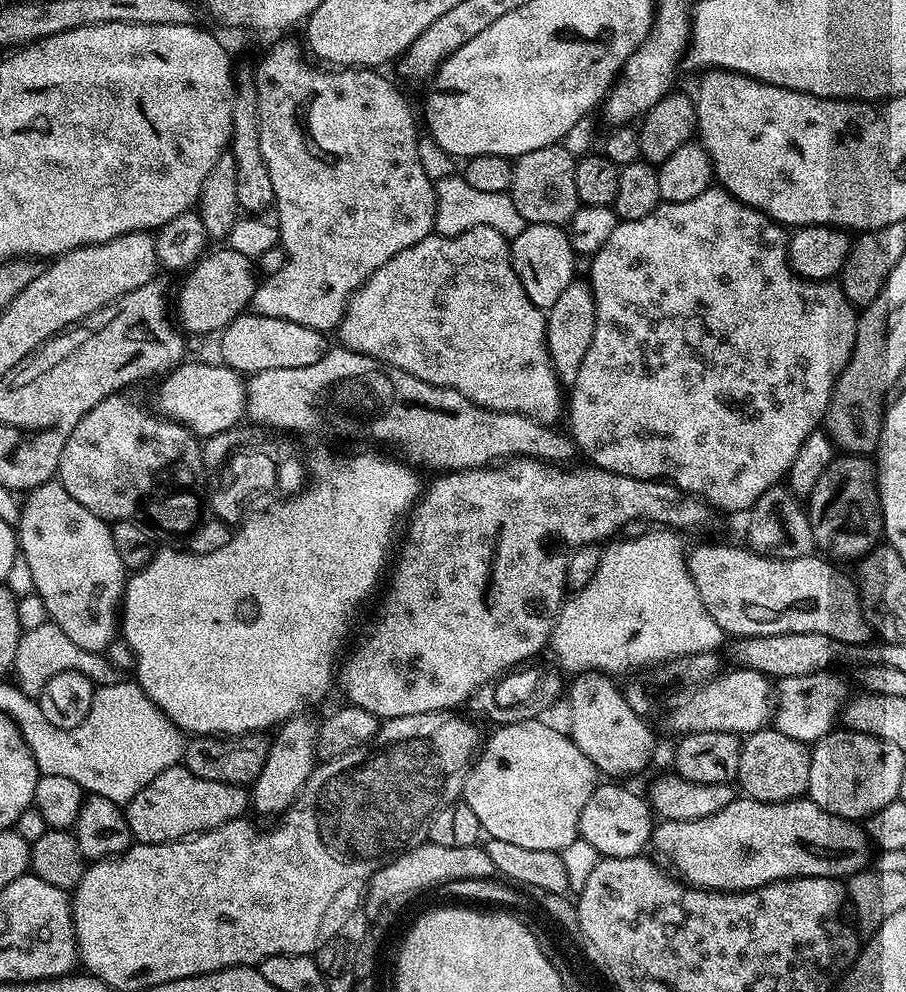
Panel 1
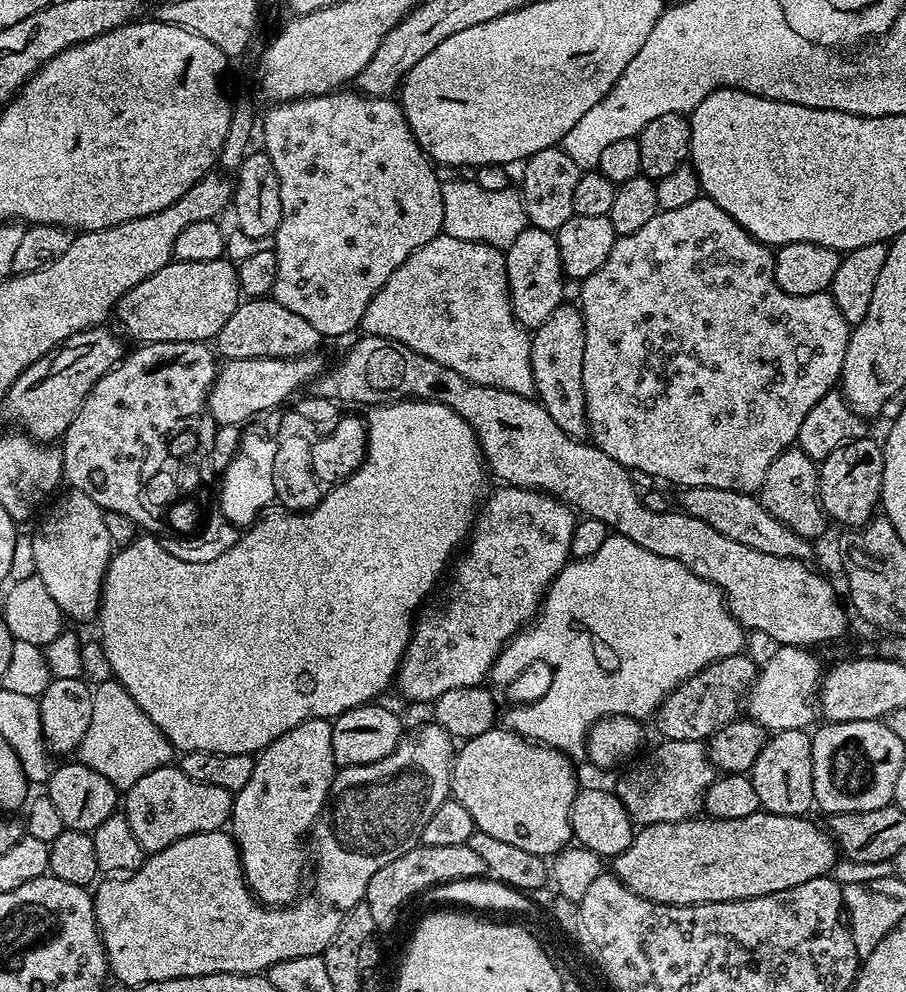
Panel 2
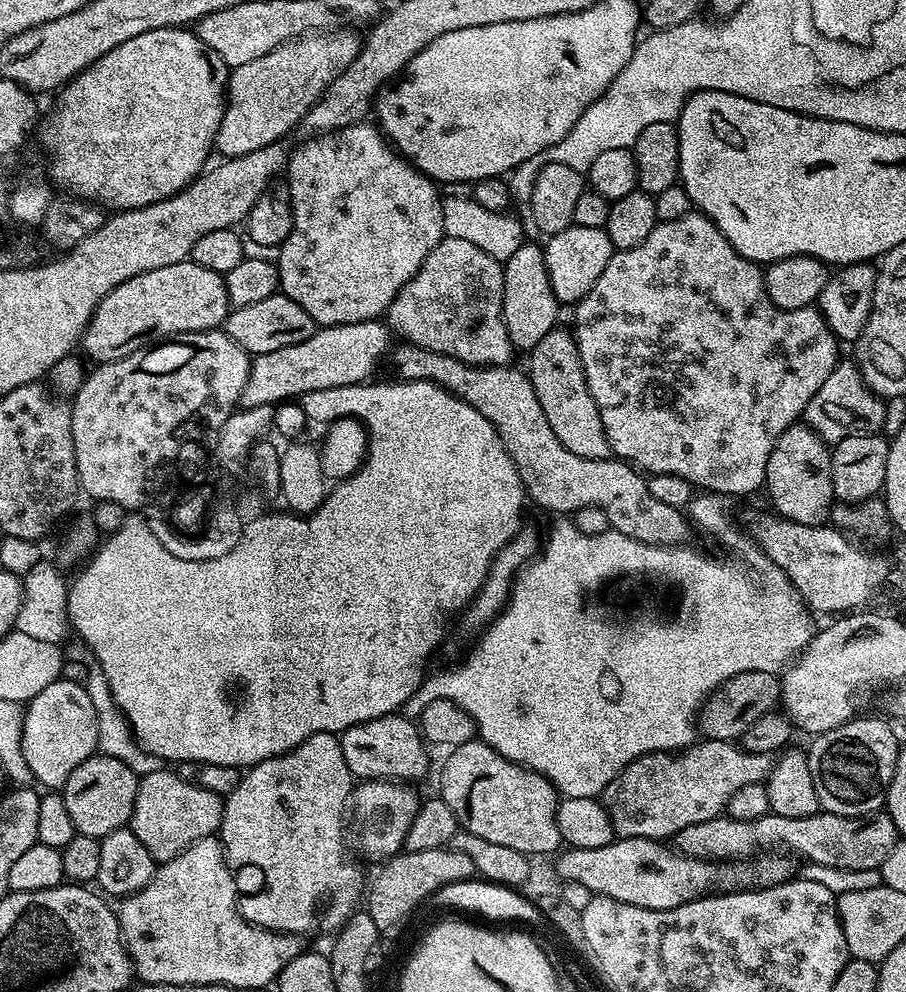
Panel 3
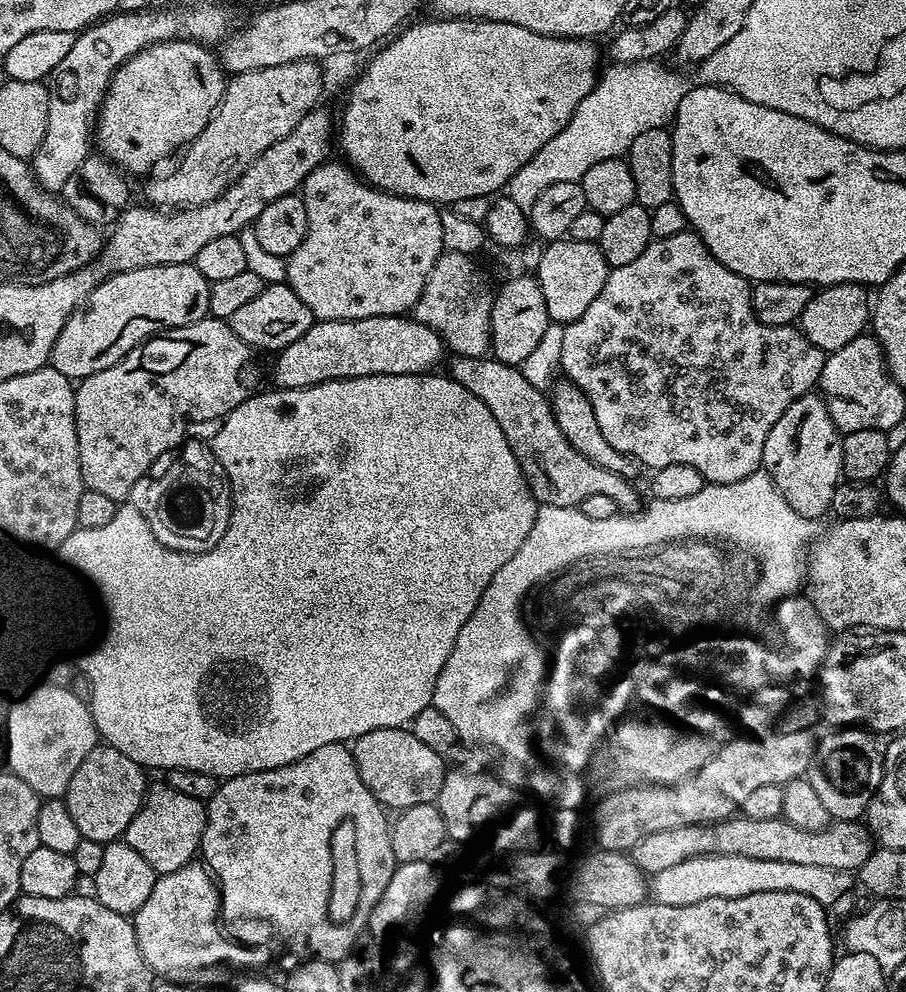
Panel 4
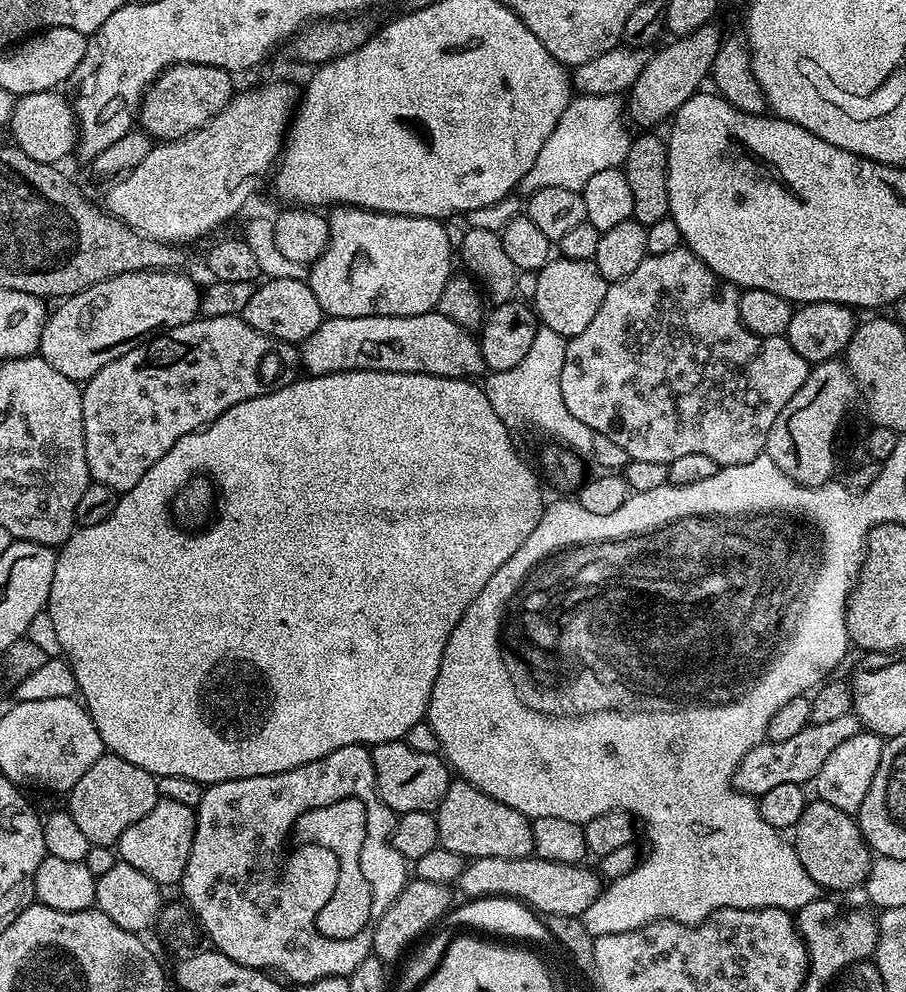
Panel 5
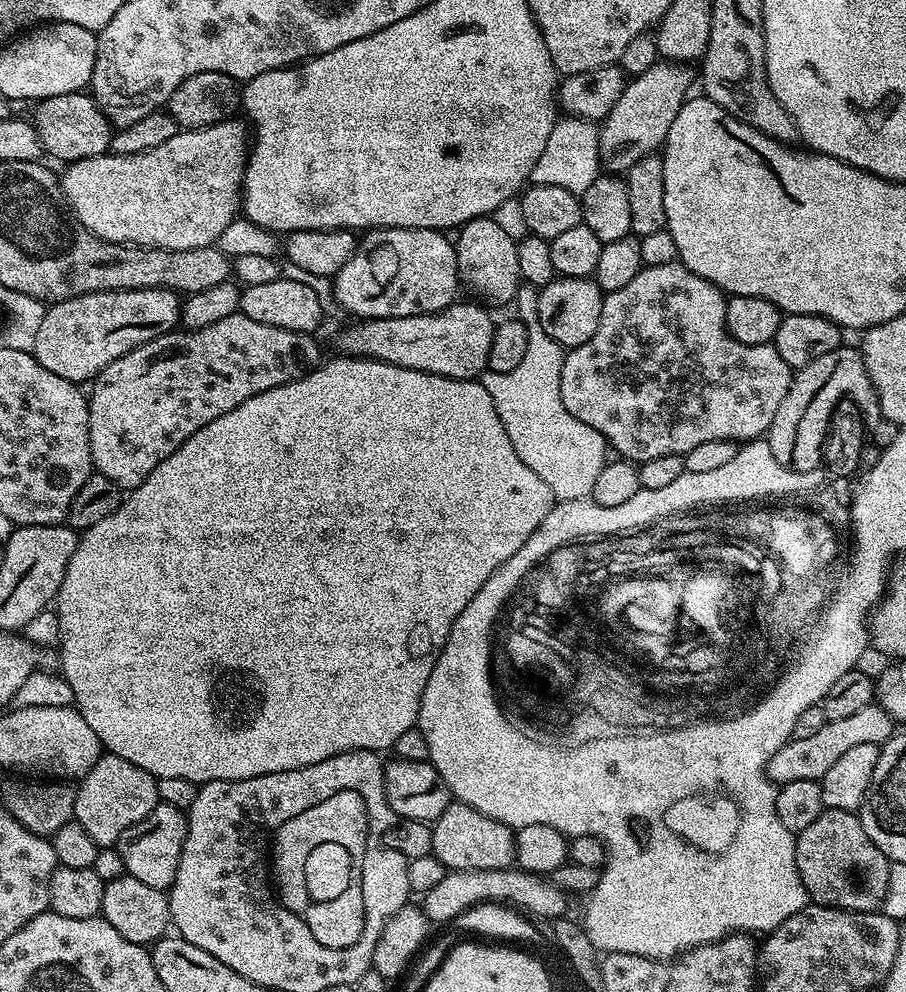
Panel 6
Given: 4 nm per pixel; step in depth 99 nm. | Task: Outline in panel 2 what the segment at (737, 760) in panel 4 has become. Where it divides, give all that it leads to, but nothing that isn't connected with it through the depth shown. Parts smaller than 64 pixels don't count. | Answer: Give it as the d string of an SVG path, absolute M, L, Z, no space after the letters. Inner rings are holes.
M664 740L645 760L639 760L614 785L616 797L626 806L633 825L678 822L701 815L706 790L718 779L717 769L709 762L707 747L701 741Z

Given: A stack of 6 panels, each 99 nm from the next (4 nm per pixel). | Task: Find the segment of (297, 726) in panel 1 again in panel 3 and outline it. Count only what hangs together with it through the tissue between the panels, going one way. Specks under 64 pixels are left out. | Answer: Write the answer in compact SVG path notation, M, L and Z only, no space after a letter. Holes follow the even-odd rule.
M334 732L314 734L291 752L258 762L241 775L238 786L224 797L218 839L229 868L257 868L264 879L260 888L239 897L240 913L248 921L260 928L289 934L305 934L311 930L312 924L314 928L318 920L320 893L324 884L328 884L328 876L332 876L332 868L337 868L340 856L338 836L344 832L346 805L353 787L354 777L350 774L350 766L346 766L340 737Z

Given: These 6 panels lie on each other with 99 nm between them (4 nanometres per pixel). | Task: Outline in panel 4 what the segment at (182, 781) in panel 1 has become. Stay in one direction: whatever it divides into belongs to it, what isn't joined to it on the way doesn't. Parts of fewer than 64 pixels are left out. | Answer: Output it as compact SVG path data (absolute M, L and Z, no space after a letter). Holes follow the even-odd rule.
M167 782L153 783L138 814L134 814L130 826L126 826L122 840L142 854L157 876L165 876L174 870L182 870L182 866L197 859L207 817L205 801L190 798L190 794L174 790Z

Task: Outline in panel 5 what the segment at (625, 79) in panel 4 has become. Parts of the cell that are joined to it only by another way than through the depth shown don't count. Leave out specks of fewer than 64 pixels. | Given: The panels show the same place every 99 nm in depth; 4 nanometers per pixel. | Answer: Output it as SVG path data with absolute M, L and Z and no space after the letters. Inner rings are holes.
M577 95L569 99L566 110L558 118L550 138L542 145L542 151L534 166L522 178L519 191L531 194L546 186L562 186L566 190L581 191L602 170L619 168L630 150L633 137L628 136L626 108L619 95L586 96ZM577 99L577 100L576 100ZM625 124L625 125L624 125Z

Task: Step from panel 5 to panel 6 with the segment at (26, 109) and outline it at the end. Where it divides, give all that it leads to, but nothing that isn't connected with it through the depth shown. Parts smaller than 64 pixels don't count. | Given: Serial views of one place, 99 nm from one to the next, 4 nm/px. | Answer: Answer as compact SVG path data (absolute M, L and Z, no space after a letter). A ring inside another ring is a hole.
M87 91L58 94L35 105L34 125L45 153L56 160L71 162L82 158L103 156L112 147L112 124Z

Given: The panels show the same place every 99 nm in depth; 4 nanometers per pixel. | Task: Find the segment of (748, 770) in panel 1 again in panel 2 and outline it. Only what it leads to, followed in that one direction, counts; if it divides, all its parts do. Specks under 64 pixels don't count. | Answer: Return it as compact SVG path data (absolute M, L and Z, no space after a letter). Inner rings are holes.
M805 729L773 733L748 775L763 811L783 816L807 815L815 803L811 735ZM768 748L776 748L776 752L772 752L772 760L768 760ZM760 764L764 764L764 776L760 776ZM760 780L764 780L764 792L760 792ZM776 780L788 780L788 792L780 792L780 788L776 788Z

